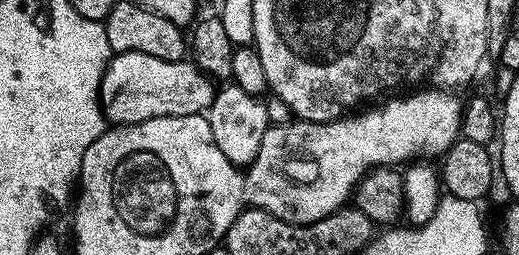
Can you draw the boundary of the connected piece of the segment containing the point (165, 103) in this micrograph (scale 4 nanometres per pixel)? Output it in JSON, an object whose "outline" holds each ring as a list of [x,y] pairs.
{"outline":[[[121,51],[113,54],[104,71],[100,82],[100,108],[109,124],[141,123],[154,117],[207,112],[216,92],[213,80],[191,61],[162,61],[162,57],[150,57],[150,53]]]}

